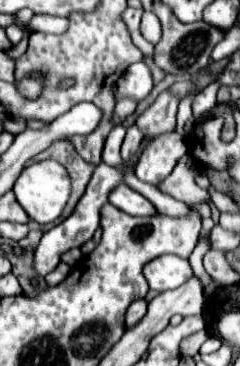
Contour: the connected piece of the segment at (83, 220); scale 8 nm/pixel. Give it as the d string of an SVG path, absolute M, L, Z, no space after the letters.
M145 138L143 144L139 146L137 154L135 154L131 160L123 160L121 166L109 166L109 164L103 164L103 162L101 162L101 164L95 168L93 178L91 178L91 182L89 182L89 188L85 190L83 200L79 200L75 212L73 212L67 220L63 220L61 224L57 224L57 226L53 226L49 232L45 232L43 238L41 238L41 242L37 244L35 254L33 254L33 270L35 270L37 276L47 276L49 272L53 272L53 270L57 268L57 264L61 262L61 256L63 256L67 250L71 250L71 248L81 248L81 246L93 236L93 232L95 232L97 226L99 226L101 208L109 202L109 194L111 194L119 184L125 184L125 172L135 168L135 164L137 164L141 152L145 150L145 146L147 146L149 142L151 142L151 138Z

